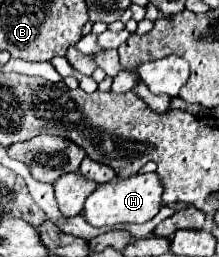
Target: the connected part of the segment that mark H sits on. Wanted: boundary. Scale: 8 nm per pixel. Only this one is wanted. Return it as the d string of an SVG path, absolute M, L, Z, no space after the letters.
M135 174L125 180L117 182L107 182L99 184L95 192L87 198L85 208L83 208L83 218L95 226L117 226L117 224L143 224L149 222L161 208L161 182L157 174Z

